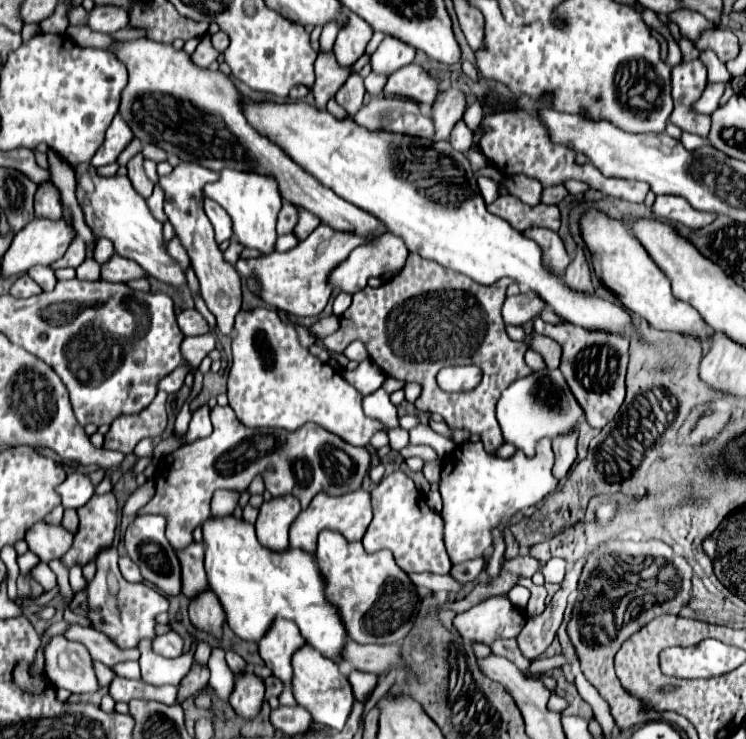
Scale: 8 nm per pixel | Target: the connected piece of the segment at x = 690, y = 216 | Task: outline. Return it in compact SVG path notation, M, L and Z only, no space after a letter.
M658 195L652 205L652 213L660 215L662 221L678 223L688 229L700 229L716 219L716 213L702 213L694 209L688 201L682 201L682 197L674 195Z

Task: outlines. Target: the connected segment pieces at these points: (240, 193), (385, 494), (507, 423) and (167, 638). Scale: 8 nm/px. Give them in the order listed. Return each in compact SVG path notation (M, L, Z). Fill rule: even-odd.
M224 169L218 181L208 183L204 187L204 195L214 199L230 215L234 237L242 247L256 249L264 255L276 251L276 219L282 207L282 199L278 193L278 185L274 185L270 177L258 177L256 173L238 173L234 169Z
M402 469L384 477L372 491L372 509L374 519L362 539L368 553L390 549L396 563L408 573L450 573L450 559L442 545L442 519L436 511L426 505L424 493L420 493L408 473Z
M540 369L522 377L502 393L496 405L496 419L502 429L506 443L512 443L518 451L524 451L528 457L534 457L536 445L542 439L556 439L578 429L584 419L584 409L572 395L560 369Z
M170 631L156 637L152 641L152 649L164 657L180 657L184 653L184 639L176 631Z

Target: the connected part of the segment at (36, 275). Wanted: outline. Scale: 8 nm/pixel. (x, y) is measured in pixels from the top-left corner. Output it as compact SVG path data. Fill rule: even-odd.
M38 265L38 269L32 269L30 271L30 277L44 289L44 291L52 291L54 287L56 287L56 275L54 275L54 269L50 269L50 267L40 267Z

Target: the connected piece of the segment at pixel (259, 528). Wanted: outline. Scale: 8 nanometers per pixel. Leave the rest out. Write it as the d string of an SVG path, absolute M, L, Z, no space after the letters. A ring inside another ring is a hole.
M276 497L264 501L260 507L260 515L256 521L256 535L260 543L272 551L286 551L290 549L288 531L290 525L300 515L298 499L294 497Z

